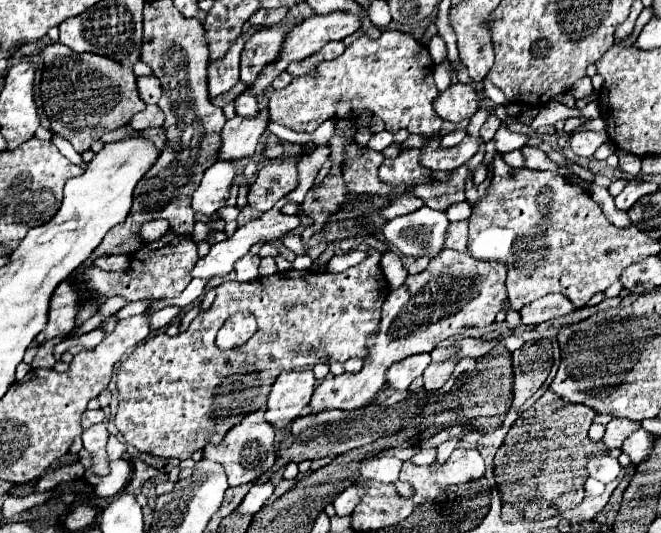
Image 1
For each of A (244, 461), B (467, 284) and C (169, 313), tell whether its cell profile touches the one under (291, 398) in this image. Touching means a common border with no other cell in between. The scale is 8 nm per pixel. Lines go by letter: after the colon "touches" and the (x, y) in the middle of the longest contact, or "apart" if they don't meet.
A: touches (269, 422)
B: touches (310, 397)
C: apart

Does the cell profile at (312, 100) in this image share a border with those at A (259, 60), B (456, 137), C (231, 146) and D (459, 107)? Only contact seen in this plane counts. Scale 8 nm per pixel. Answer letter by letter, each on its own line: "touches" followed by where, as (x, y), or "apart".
A: apart
B: touches (451, 146)
C: touches (268, 114)
D: touches (434, 109)

